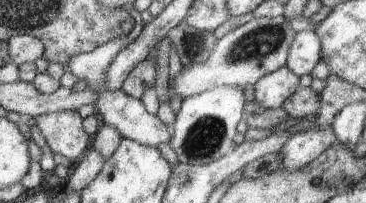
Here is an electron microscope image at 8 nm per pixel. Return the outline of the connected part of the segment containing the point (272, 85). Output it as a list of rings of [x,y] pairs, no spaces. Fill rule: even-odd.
[[[284,66],[254,85],[254,99],[263,108],[279,108],[300,89],[300,80],[300,77]]]

